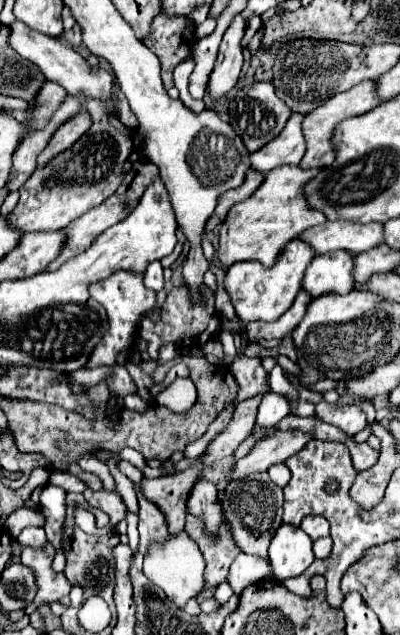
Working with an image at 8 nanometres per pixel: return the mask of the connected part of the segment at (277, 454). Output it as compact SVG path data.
M279 431L265 435L253 445L253 449L243 459L235 463L235 467L229 473L229 481L237 481L241 477L261 473L275 463L283 463L287 457L295 455L309 439L313 437L301 431Z

